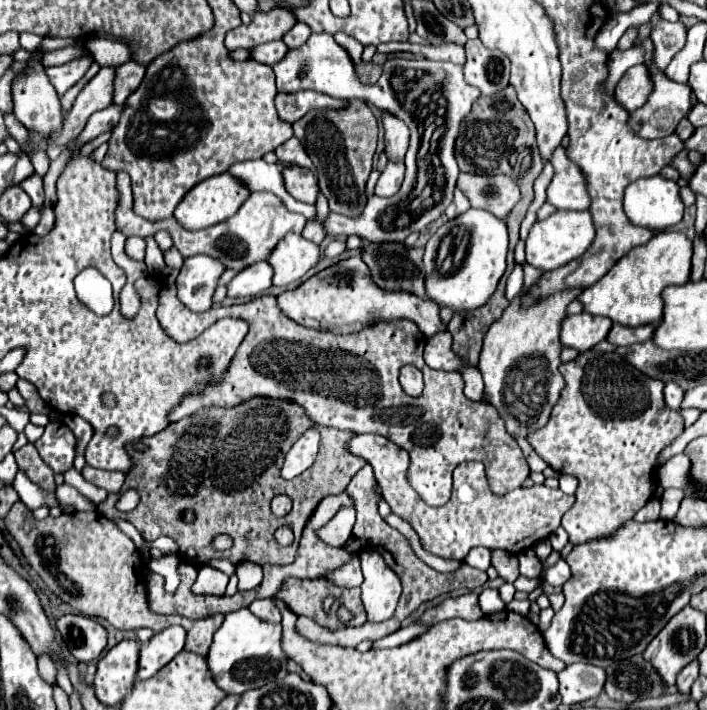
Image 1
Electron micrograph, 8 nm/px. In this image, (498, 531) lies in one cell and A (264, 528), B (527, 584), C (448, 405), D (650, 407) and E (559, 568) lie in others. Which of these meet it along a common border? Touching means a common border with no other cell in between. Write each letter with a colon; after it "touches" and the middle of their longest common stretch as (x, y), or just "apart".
A: touches (352, 452)
B: apart
C: touches (452, 482)
D: touches (567, 511)
E: apart

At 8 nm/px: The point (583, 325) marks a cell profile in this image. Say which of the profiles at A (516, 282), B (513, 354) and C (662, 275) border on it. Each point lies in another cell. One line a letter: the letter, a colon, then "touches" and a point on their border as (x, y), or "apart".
A: apart
B: touches (559, 333)
C: touches (599, 315)

